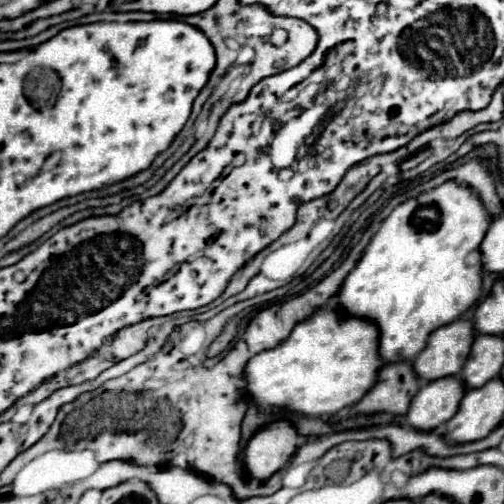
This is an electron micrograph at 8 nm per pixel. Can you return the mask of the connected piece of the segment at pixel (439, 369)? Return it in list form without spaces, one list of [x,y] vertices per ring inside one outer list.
[[[456,319],[454,323],[438,327],[430,335],[426,349],[414,361],[416,375],[424,381],[458,375],[468,359],[474,337],[476,331],[472,331],[470,321]]]

